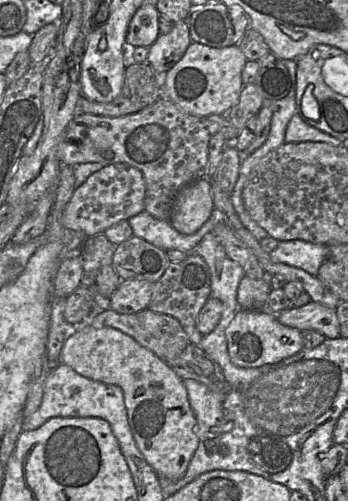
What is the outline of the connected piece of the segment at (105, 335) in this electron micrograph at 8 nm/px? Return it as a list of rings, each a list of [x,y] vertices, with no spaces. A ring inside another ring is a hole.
[[[90,324],[79,326],[66,339],[60,360],[62,364],[85,378],[119,386],[123,391],[131,432],[148,464],[159,479],[178,480],[184,476],[198,447],[199,439],[196,434],[196,419],[190,407],[184,381],[169,365],[127,334],[112,327],[95,328]]]

